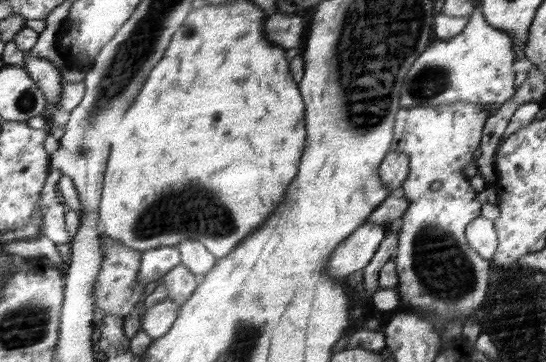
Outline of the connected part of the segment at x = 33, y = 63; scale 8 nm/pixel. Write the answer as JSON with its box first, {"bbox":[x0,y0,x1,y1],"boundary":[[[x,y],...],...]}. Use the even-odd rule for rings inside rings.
{"bbox":[25,56,64,111],"boundary":[[[33,56],[26,57],[25,67],[30,70],[35,81],[38,81],[46,91],[50,105],[57,111],[64,92],[64,71],[48,59]]]}

